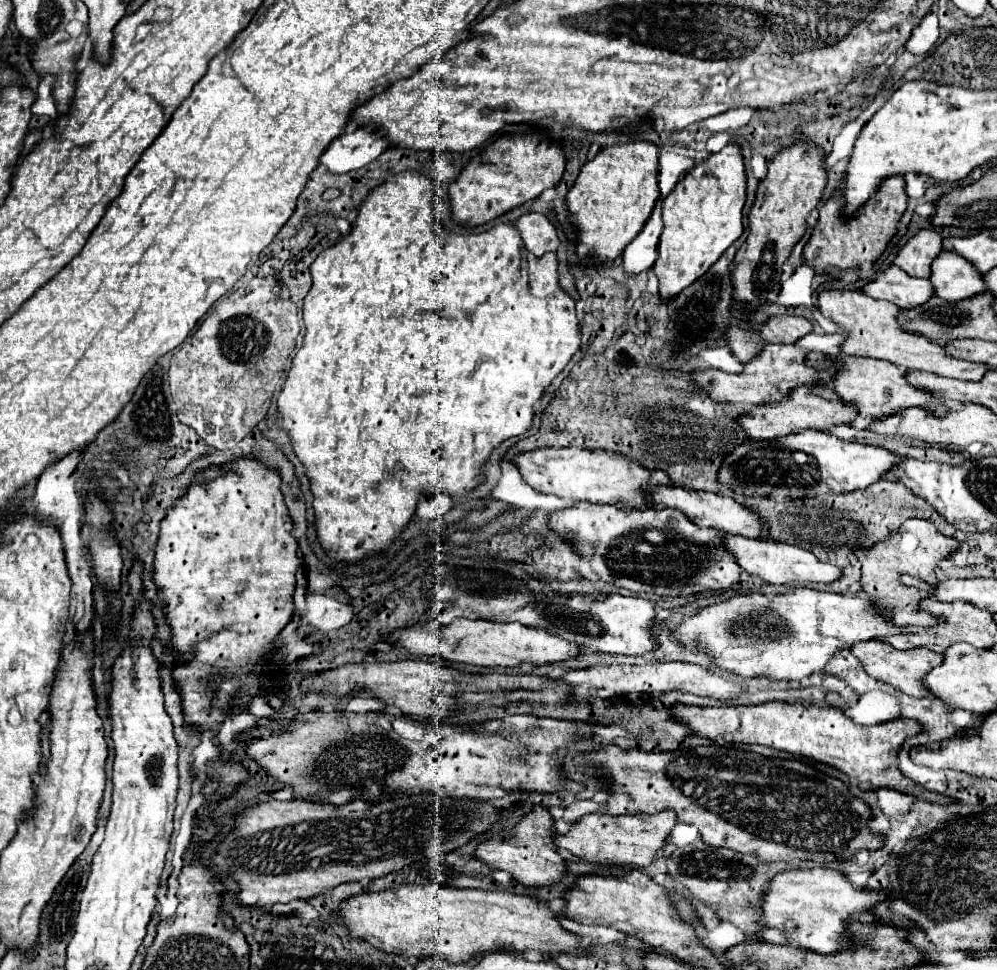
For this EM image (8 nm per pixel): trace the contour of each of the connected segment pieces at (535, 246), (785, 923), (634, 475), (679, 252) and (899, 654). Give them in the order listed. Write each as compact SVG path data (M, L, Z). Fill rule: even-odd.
M525 213L517 219L517 229L521 231L527 251L543 255L547 251L559 249L559 237L555 225L541 213Z
M791 869L779 871L759 899L759 923L765 929L779 929L787 939L797 941L803 949L817 953L835 953L849 947L845 917L855 911L873 911L873 905L887 897L885 891L867 891L851 887L851 883L833 869Z
M543 447L515 455L515 467L525 483L535 491L557 495L567 501L591 501L599 505L615 505L619 509L645 509L647 499L643 495L645 485L671 485L667 473L649 471L629 457L611 451L585 451L577 447L555 449Z
M727 143L719 153L707 155L701 163L697 163L663 199L663 233L659 241L659 257L655 261L655 273L659 279L659 295L663 299L675 297L695 279L699 279L707 269L725 253L725 249L737 241L743 233L743 215L741 209L745 205L745 189L747 189L747 173L743 163L743 153L739 143Z
M861 641L851 645L849 649L859 663L863 665L865 673L877 681L889 683L891 687L913 695L913 697L931 697L927 693L927 689L923 689L923 673L927 673L927 669L933 669L935 665L939 665L939 661L943 661L943 657L931 649L925 647L915 647L915 649L907 649L907 651L899 651L895 647L891 647L889 643L881 643L881 641Z

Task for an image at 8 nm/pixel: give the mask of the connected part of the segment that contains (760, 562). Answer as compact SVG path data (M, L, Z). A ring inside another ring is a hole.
M723 535L723 547L729 555L735 557L737 565L747 571L749 575L755 575L767 583L789 583L795 585L795 581L801 583L831 583L839 577L839 567L821 563L811 551L805 551L797 545L771 541L771 539L749 539L741 535Z

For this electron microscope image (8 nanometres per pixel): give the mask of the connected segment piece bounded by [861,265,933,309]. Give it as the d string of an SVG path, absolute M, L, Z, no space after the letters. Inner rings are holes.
M889 265L889 269L885 269L875 281L869 281L861 291L873 299L885 299L905 309L923 305L933 295L933 287L927 279L911 277L895 265Z

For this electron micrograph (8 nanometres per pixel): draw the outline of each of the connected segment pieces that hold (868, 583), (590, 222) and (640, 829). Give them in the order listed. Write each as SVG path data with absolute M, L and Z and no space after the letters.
M913 517L905 525L901 525L899 531L891 533L887 539L875 543L871 549L855 549L857 559L861 561L861 587L871 597L873 607L887 615L895 625L913 625L913 627L927 627L935 625L935 619L929 613L923 613L919 609L919 599L927 597L925 591L919 591L915 587L905 587L899 583L899 575L907 573L913 577L919 577L931 585L937 581L931 577L933 569L941 559L945 559L949 553L953 553L959 547L959 543L953 537L941 535L935 525L927 519Z
M629 141L603 147L589 159L567 193L567 207L573 213L573 223L581 231L579 257L593 255L595 265L613 261L643 229L659 199L659 147L651 141Z
M659 811L655 815L649 813L633 813L633 815L585 815L571 823L567 833L557 833L553 843L571 851L577 857L583 857L591 863L609 863L609 865L627 865L627 867L647 867L651 865L655 853L665 845L667 835L677 823L673 811Z

